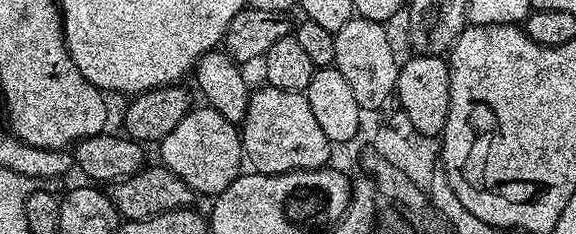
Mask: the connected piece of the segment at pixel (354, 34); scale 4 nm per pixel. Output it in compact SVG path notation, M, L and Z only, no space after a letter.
M352 16L335 34L335 62L333 67L349 82L353 98L364 113L375 112L387 104L387 99L396 95L395 83L399 77L400 57L389 44L389 34L380 21L364 16Z

